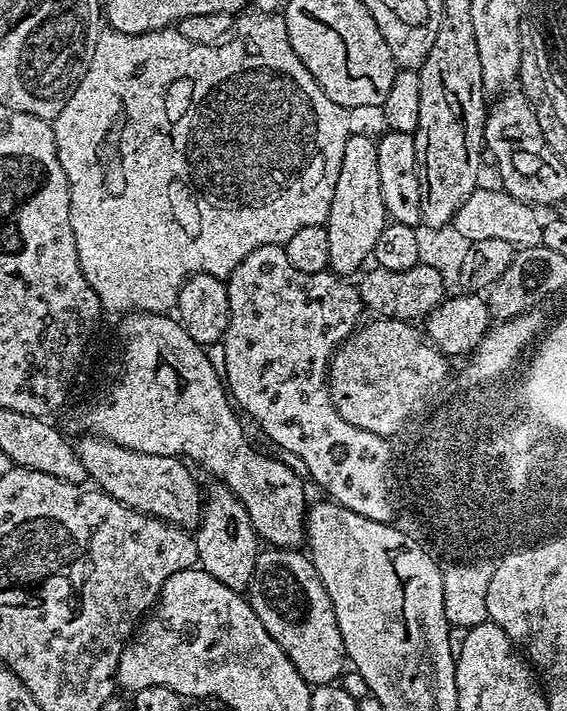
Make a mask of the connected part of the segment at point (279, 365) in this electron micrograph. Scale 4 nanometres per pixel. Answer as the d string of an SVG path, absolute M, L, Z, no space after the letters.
M278 244L258 246L258 250L246 254L246 258L242 258L242 262L238 262L238 266L234 266L234 270L227 276L226 283L228 286L228 297L230 298L230 322L222 341L222 349L224 348L222 376L226 381L227 391L230 393L235 407L245 417L248 415L282 451L289 452L292 456L297 456L304 463L305 469L303 468L303 471L305 473L308 471L312 475L313 482L318 487L325 488L332 495L329 497L335 503L341 504L344 508L354 510L366 518L377 520L384 524L389 517L390 507L394 505L392 488L388 485L388 475L392 472L392 448L388 445L391 443L385 437L374 434L370 430L362 430L361 428L350 426L350 422L346 422L346 418L342 418L342 414L338 414L338 410L328 393L328 364L332 361L332 356L336 353L336 349L356 331L361 323L360 312L363 313L365 311L365 306L360 300L359 287L351 279L337 276L331 270L319 272L318 274L306 274L302 270L297 270L294 266L290 266L290 258L286 258L283 247Z

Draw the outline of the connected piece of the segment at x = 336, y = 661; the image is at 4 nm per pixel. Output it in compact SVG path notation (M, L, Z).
M265 547L257 555L246 599L270 638L282 646L286 658L294 662L294 670L302 674L304 681L310 686L330 684L341 679L344 664L346 668L344 639L342 630L338 630L330 594L311 559L302 553L291 548Z

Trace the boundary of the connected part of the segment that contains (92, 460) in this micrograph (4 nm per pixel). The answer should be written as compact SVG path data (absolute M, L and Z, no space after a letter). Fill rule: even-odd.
M81 435L74 447L82 466L86 466L88 480L108 496L113 496L128 508L157 516L179 528L195 530L202 515L202 488L192 477L193 469L183 459L175 456L142 454L129 448L119 448L114 442L101 436Z

